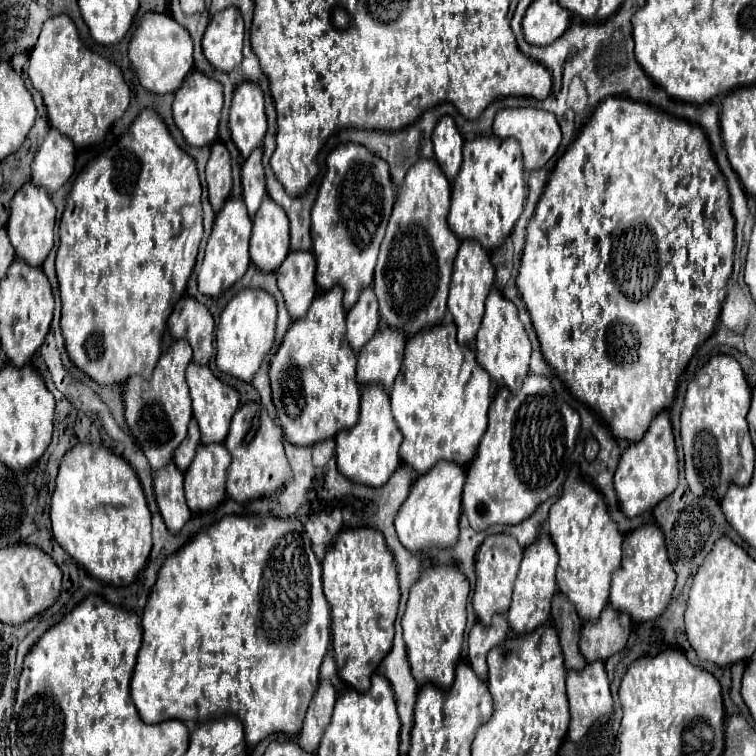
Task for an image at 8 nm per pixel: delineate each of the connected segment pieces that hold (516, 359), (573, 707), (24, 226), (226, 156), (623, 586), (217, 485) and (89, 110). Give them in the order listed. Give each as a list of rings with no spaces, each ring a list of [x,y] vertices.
[[[492,287],[490,297],[486,299],[486,313],[482,319],[482,327],[476,335],[476,355],[478,363],[488,371],[494,381],[506,385],[510,391],[518,391],[522,387],[522,381],[528,375],[530,339],[518,319],[516,305],[508,301],[496,287]]]
[[[602,661],[588,663],[582,671],[568,671],[566,677],[568,701],[570,701],[570,727],[568,739],[580,741],[590,725],[612,711],[610,681]]]
[[[32,181],[24,183],[16,191],[16,195],[10,203],[10,219],[6,223],[8,237],[14,245],[16,257],[24,259],[26,263],[30,263],[34,267],[40,267],[54,245],[54,225],[56,225],[56,207],[54,207],[50,195],[46,193],[46,189],[38,189],[38,185],[34,185]]]
[[[214,141],[214,145],[210,145],[210,149],[212,149],[212,153],[210,153],[210,161],[206,165],[206,183],[208,183],[212,209],[218,213],[232,189],[230,153],[224,147],[224,143],[220,143],[220,141]]]
[[[648,523],[628,533],[622,545],[622,565],[612,573],[612,587],[610,587],[610,605],[618,611],[626,611],[632,615],[636,623],[652,621],[654,617],[662,615],[666,609],[672,589],[676,585],[676,573],[670,565],[666,543],[658,525]]]
[[[224,443],[198,445],[196,457],[186,469],[184,491],[194,513],[214,511],[226,499],[226,471],[230,453]]]
[[[54,15],[44,23],[38,43],[30,51],[28,77],[34,89],[42,93],[50,125],[70,137],[76,147],[102,141],[130,103],[130,89],[124,83],[122,71],[84,47],[68,15]]]

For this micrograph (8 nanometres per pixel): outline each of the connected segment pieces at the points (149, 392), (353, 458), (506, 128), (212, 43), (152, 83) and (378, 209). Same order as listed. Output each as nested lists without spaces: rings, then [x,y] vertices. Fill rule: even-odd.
[[[178,339],[158,361],[152,379],[146,381],[142,377],[130,377],[124,383],[124,415],[126,423],[140,443],[144,455],[150,461],[152,469],[164,467],[174,449],[184,441],[188,423],[192,419],[192,399],[184,379],[186,365],[192,361],[192,349],[186,339]]]
[[[370,385],[370,389],[362,389],[360,399],[360,419],[356,427],[344,429],[336,435],[336,461],[338,471],[354,483],[362,483],[368,487],[382,487],[384,481],[398,469],[400,465],[400,449],[402,433],[398,431],[394,417],[390,413],[390,399],[388,389],[382,385]]]
[[[512,107],[512,109],[500,109],[494,117],[494,135],[496,137],[516,137],[522,147],[524,155],[524,167],[528,171],[544,167],[544,163],[556,153],[560,145],[560,125],[554,113],[540,111],[534,107]]]
[[[236,7],[216,13],[204,33],[202,49],[206,59],[220,71],[230,73],[242,63],[244,21]]]
[[[148,11],[140,19],[140,23],[128,43],[128,59],[134,65],[134,69],[138,73],[138,81],[146,91],[160,93],[160,95],[172,93],[178,89],[178,85],[182,85],[184,77],[194,67],[190,33],[186,33],[186,29],[182,25],[178,25],[178,21],[174,21],[174,17],[170,17],[166,13]]]
[[[358,143],[334,147],[326,159],[326,175],[312,207],[310,235],[316,257],[316,283],[324,291],[342,285],[346,311],[358,301],[362,289],[374,281],[374,265],[392,207],[394,185],[386,161]]]

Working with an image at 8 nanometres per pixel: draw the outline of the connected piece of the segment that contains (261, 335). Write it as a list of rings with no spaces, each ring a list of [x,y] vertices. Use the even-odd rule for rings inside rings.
[[[242,289],[228,301],[216,327],[218,369],[242,381],[252,381],[266,351],[274,343],[274,327],[276,327],[276,299],[264,289]]]

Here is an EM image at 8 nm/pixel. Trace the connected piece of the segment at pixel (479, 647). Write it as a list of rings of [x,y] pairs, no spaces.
[[[502,615],[492,617],[492,625],[486,627],[482,623],[476,623],[468,635],[468,661],[474,669],[474,673],[486,681],[488,677],[488,665],[486,665],[486,655],[488,651],[502,643],[508,633],[508,623]]]

